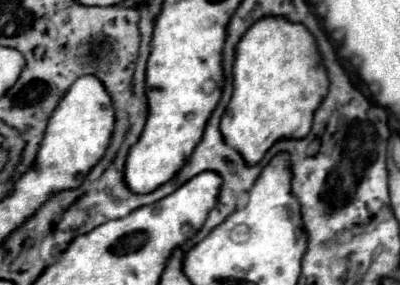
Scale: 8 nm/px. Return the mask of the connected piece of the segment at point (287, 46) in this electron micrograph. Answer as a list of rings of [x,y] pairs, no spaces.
[[[285,16],[257,20],[237,46],[233,64],[233,98],[221,118],[221,134],[241,152],[247,164],[257,164],[281,138],[307,136],[313,114],[329,90],[329,76],[315,36]]]

